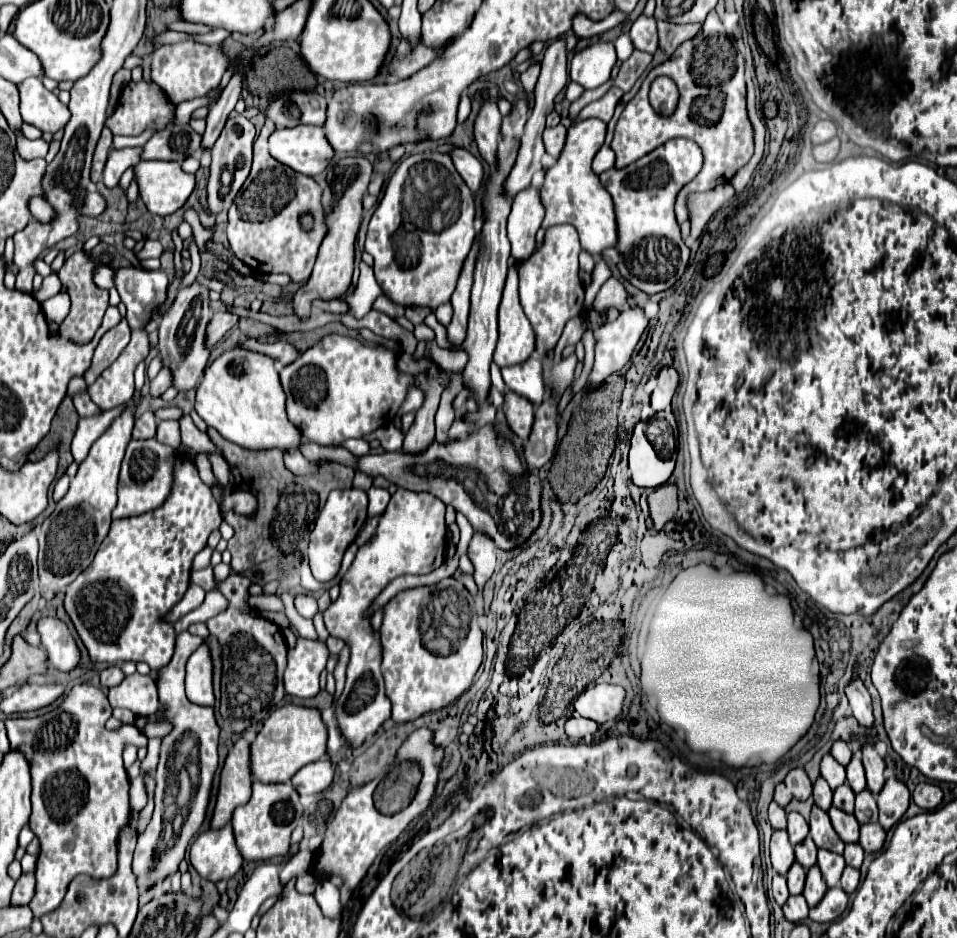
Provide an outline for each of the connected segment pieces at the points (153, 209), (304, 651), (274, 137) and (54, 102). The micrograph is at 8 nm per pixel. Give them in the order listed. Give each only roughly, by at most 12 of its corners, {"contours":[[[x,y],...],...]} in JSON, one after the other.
{"contours":[[[180,163],[134,165],[150,213],[172,215],[194,189]],[[324,641],[298,643],[288,651],[284,691],[314,697],[328,661]],[[322,127],[276,129],[268,151],[310,177],[334,155]],[[38,77],[16,87],[24,123],[56,133],[68,107]]]}

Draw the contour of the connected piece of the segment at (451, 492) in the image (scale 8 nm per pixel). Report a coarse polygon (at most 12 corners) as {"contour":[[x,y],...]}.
{"contour":[[492,425],[358,469],[432,493],[500,549],[540,523],[542,483]]}

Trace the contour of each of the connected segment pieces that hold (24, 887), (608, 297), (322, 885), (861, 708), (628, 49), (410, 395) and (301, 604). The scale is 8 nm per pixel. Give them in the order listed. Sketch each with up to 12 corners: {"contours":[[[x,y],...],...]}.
{"contours":[[[24,873],[12,891],[12,903],[26,905],[34,893],[34,873]],[[610,277],[598,291],[594,309],[624,309],[626,291]],[[322,879],[314,897],[328,917],[340,913],[340,891]],[[862,679],[846,685],[852,715],[862,727],[874,723],[870,693]],[[628,33],[614,41],[620,61],[632,55],[634,51]],[[412,385],[397,415],[417,411],[424,402],[423,392]],[[312,595],[296,597],[298,613],[312,619],[318,613],[316,599]]]}

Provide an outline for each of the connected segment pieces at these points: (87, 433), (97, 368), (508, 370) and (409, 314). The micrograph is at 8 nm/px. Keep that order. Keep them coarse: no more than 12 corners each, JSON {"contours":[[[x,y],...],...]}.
{"contours":[[[124,405],[82,417],[72,439],[76,463],[92,443],[110,427]],[[122,319],[100,339],[86,385],[118,359],[130,341],[130,327]],[[542,359],[502,367],[506,387],[540,405]],[[428,307],[405,309],[405,317],[414,325],[423,323],[430,314]]]}

